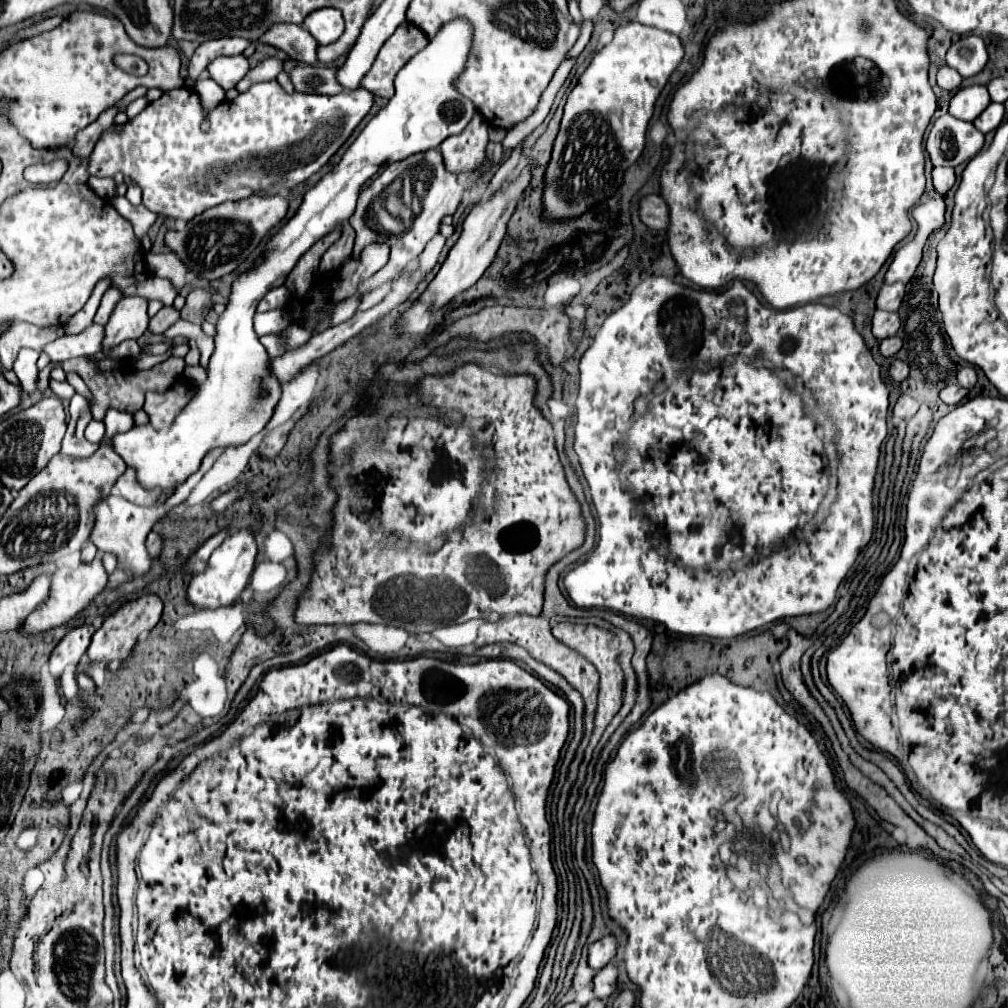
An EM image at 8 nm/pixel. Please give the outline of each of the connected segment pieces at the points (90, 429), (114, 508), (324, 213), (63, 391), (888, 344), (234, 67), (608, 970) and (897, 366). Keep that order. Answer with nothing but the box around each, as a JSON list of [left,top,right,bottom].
[[85,420,105,443],[89,495,171,575],[111,19,475,505],[49,379,75,401],[879,337,901,357],[207,55,249,91],[593,963,617,999],[889,359,909,383]]

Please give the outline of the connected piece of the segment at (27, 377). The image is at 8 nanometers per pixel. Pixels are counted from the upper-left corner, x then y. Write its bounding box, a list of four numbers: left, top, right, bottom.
[13,348,39,393]

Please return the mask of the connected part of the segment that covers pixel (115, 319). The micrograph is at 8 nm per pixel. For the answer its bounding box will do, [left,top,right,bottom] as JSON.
[103,297,149,355]

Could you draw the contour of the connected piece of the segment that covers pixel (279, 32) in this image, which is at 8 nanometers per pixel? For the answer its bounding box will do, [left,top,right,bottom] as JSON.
[259,23,317,63]

